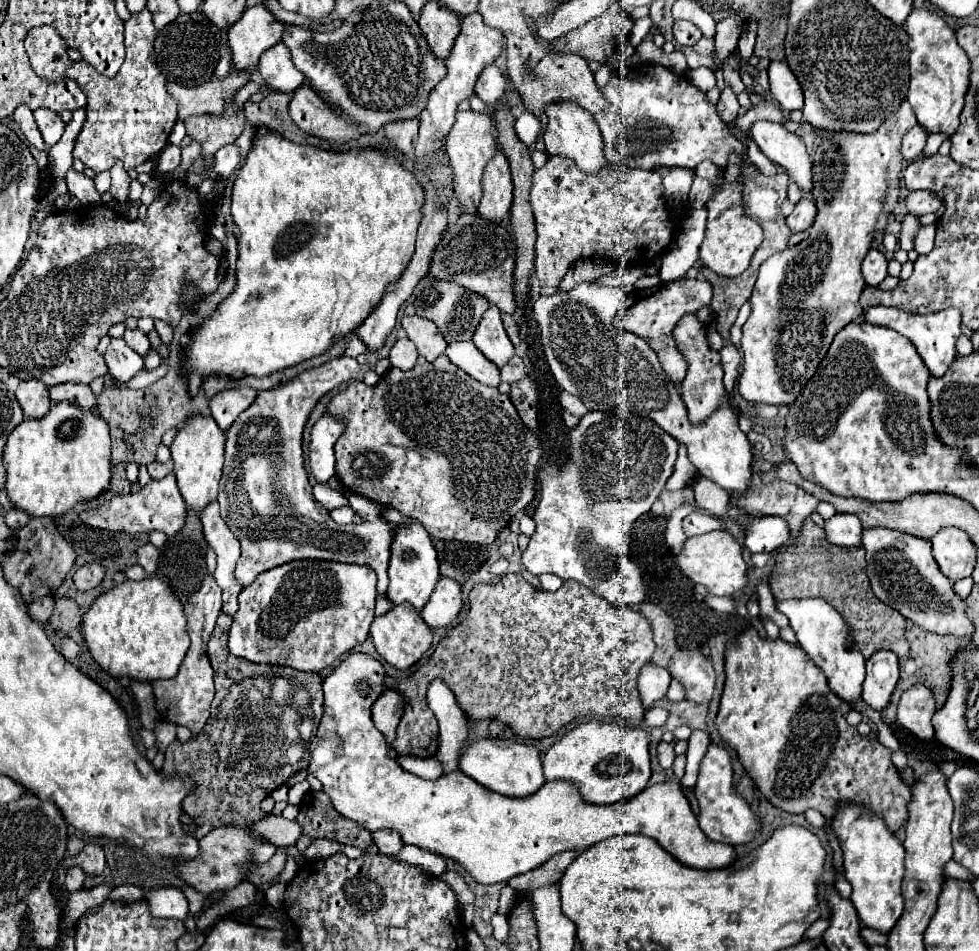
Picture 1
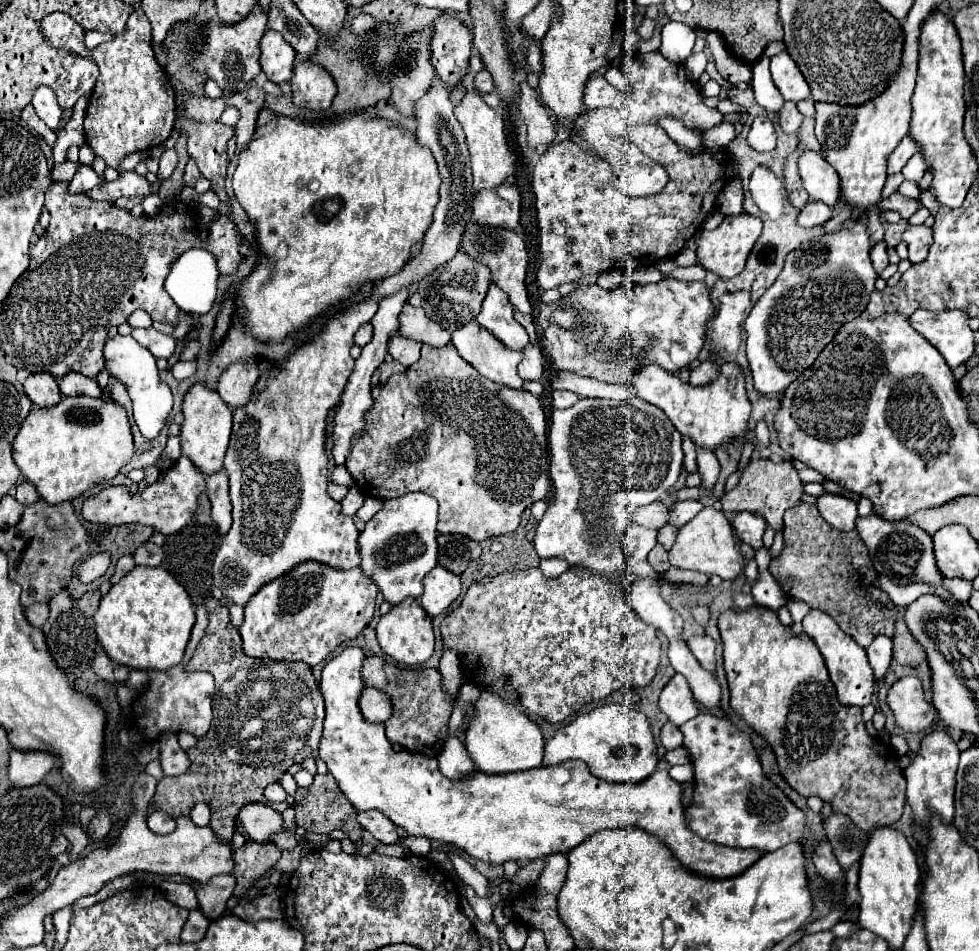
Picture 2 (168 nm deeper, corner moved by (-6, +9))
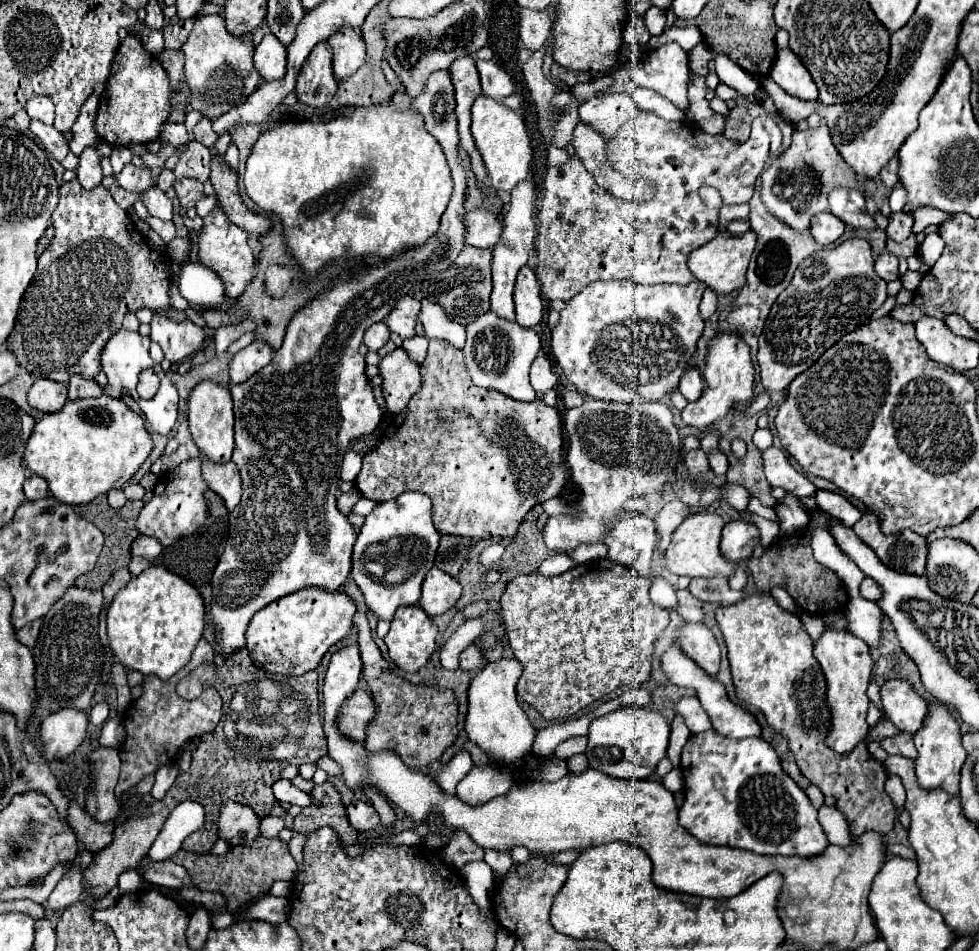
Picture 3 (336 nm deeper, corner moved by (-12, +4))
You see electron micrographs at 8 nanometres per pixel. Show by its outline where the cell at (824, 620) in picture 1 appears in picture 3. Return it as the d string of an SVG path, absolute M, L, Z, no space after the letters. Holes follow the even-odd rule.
M827 629L815 641L815 657L823 667L827 679L827 703L831 707L831 731L827 745L837 753L849 753L861 739L867 737L869 725L865 723L869 697L867 687L873 673L873 657L867 649L867 643L855 637L849 631L831 631Z

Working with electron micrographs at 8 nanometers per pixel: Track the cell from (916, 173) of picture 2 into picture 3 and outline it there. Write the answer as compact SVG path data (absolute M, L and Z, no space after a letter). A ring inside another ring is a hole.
M899 187L891 193L889 197L889 205L891 205L891 211L901 211L907 203L907 189L905 187Z

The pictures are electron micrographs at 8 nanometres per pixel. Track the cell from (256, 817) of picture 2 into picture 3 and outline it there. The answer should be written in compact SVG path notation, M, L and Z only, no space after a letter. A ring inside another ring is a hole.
M227 801L219 815L219 837L231 845L247 845L261 837L261 819L249 805Z

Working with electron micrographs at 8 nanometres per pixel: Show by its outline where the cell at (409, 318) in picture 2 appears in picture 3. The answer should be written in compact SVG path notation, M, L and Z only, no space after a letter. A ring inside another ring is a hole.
M411 295L399 299L397 307L387 315L385 323L387 327L399 335L401 341L415 337L415 325L417 325L417 315L421 311L421 303L415 301Z

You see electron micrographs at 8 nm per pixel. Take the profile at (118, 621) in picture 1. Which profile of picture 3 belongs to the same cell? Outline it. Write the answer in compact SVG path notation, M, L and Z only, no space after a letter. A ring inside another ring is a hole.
M159 565L145 569L137 577L131 577L127 587L123 591L119 591L115 595L115 599L111 601L109 613L107 613L109 647L111 647L113 655L117 657L117 661L125 669L133 669L143 675L153 673L159 679L173 677L181 667L185 667L189 663L191 653L203 635L203 627L205 627L205 605L203 605L201 595L197 593L197 589Z

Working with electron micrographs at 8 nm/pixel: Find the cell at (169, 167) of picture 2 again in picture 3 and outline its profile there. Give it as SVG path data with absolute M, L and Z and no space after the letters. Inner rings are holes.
M163 169L161 171L161 175L159 175L159 179L157 179L157 187L159 189L163 189L163 191L167 191L167 189L171 189L173 187L173 183L175 183L175 173L171 171L171 169Z

